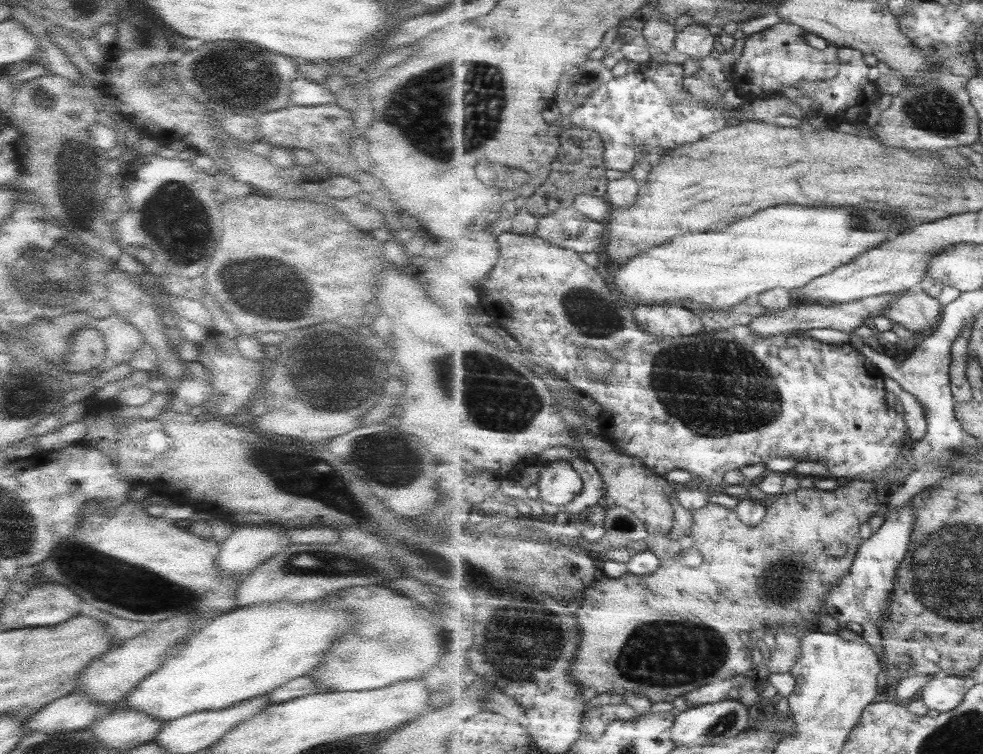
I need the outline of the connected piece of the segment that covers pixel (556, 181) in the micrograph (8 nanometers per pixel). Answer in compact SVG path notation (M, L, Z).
M570 126L560 134L560 148L557 158L552 162L552 173L537 190L527 194L523 206L535 217L554 213L557 209L571 207L575 204L576 196L588 194L605 197L608 189L604 163L605 146L599 133L586 128Z

